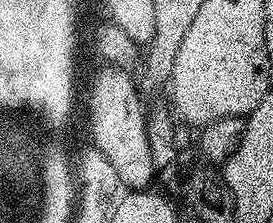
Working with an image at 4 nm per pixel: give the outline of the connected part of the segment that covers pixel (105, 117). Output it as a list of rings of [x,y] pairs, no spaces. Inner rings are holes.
[[[106,66],[93,79],[89,87],[89,131],[93,134],[92,146],[115,165],[115,173],[122,184],[129,189],[145,189],[150,185],[155,172],[155,164],[151,157],[151,149],[145,132],[144,108],[141,109],[139,87],[128,75],[128,70],[116,66]]]

